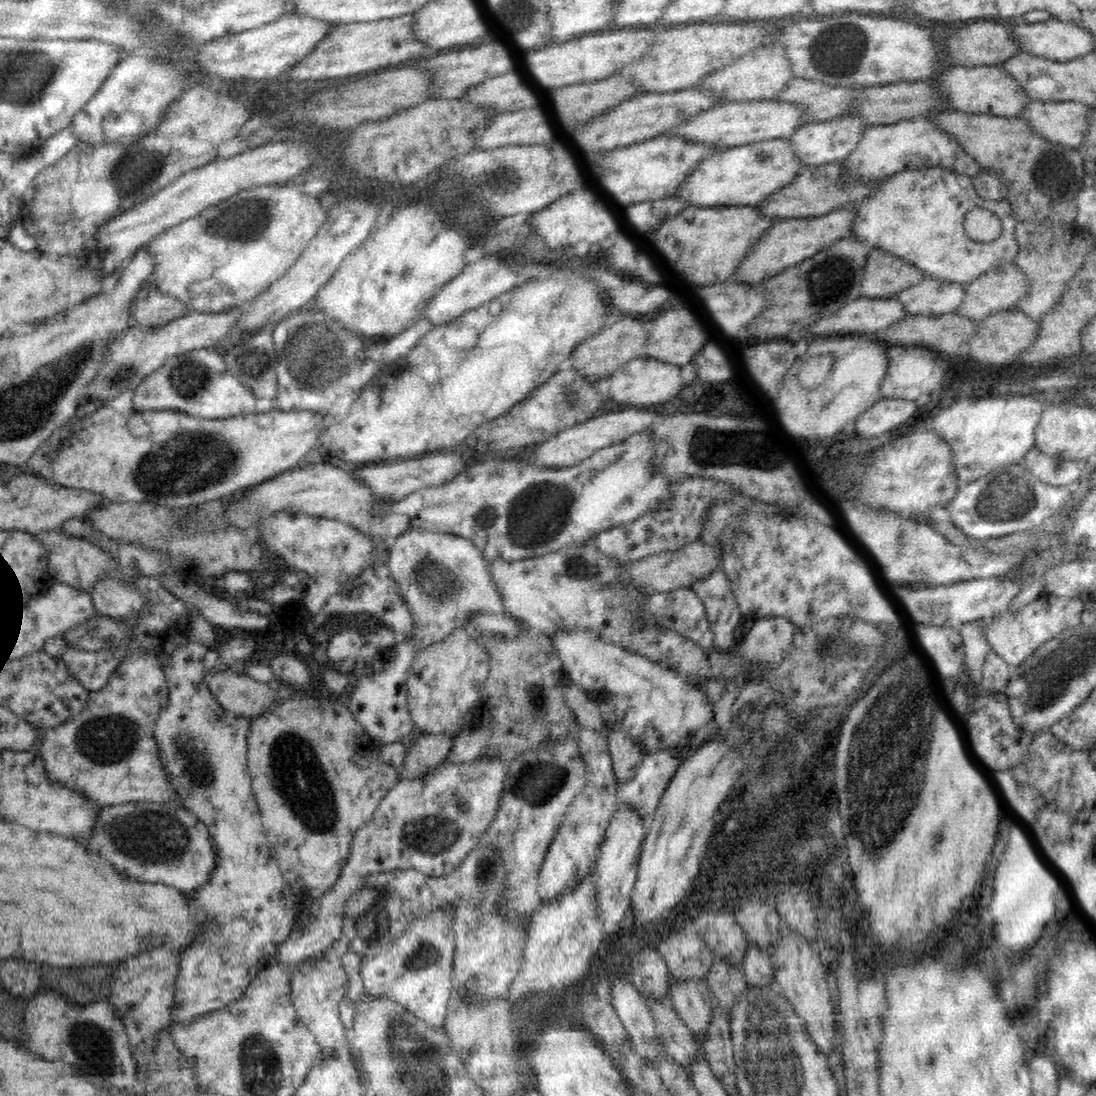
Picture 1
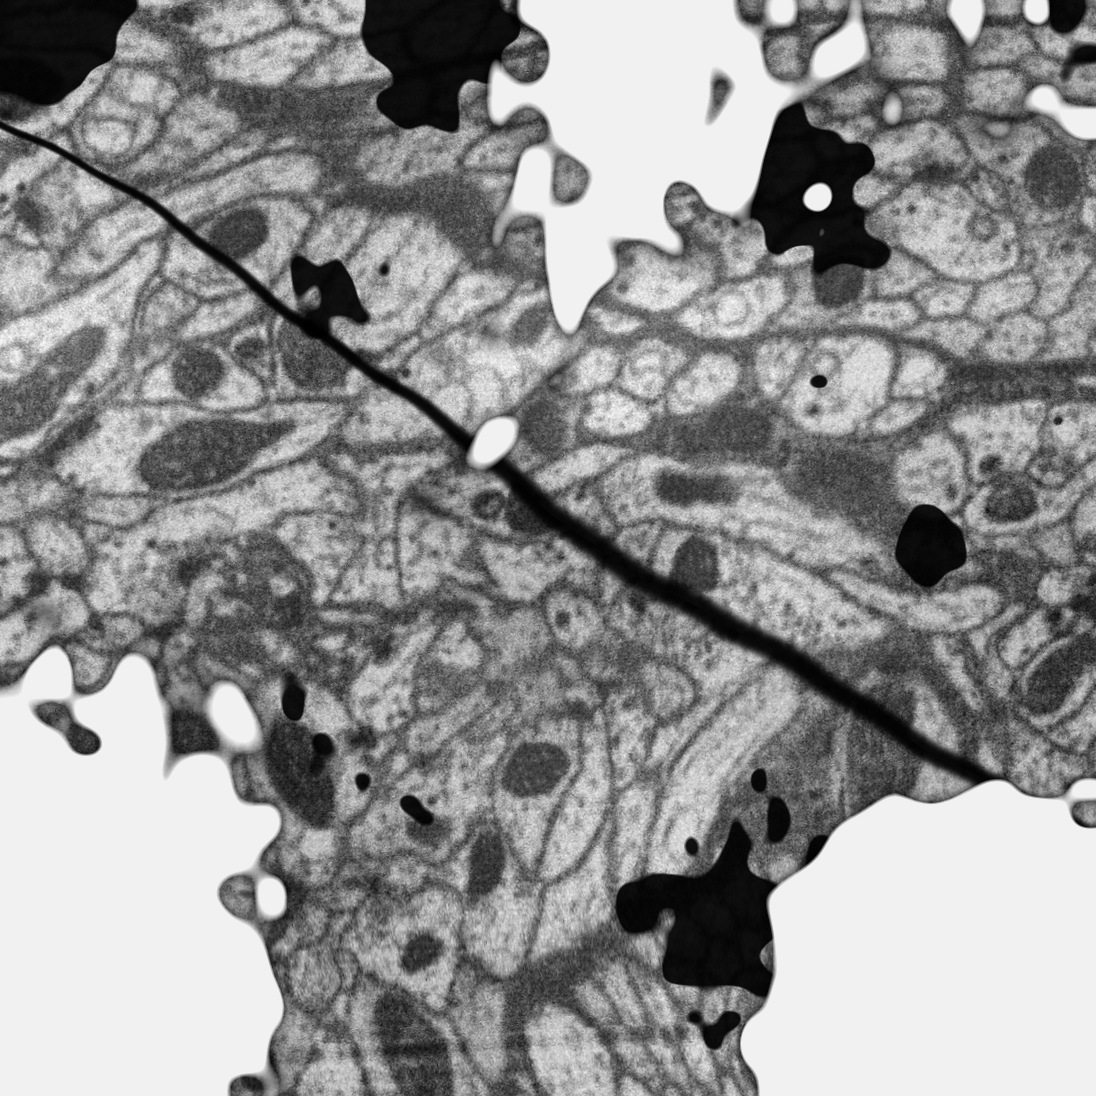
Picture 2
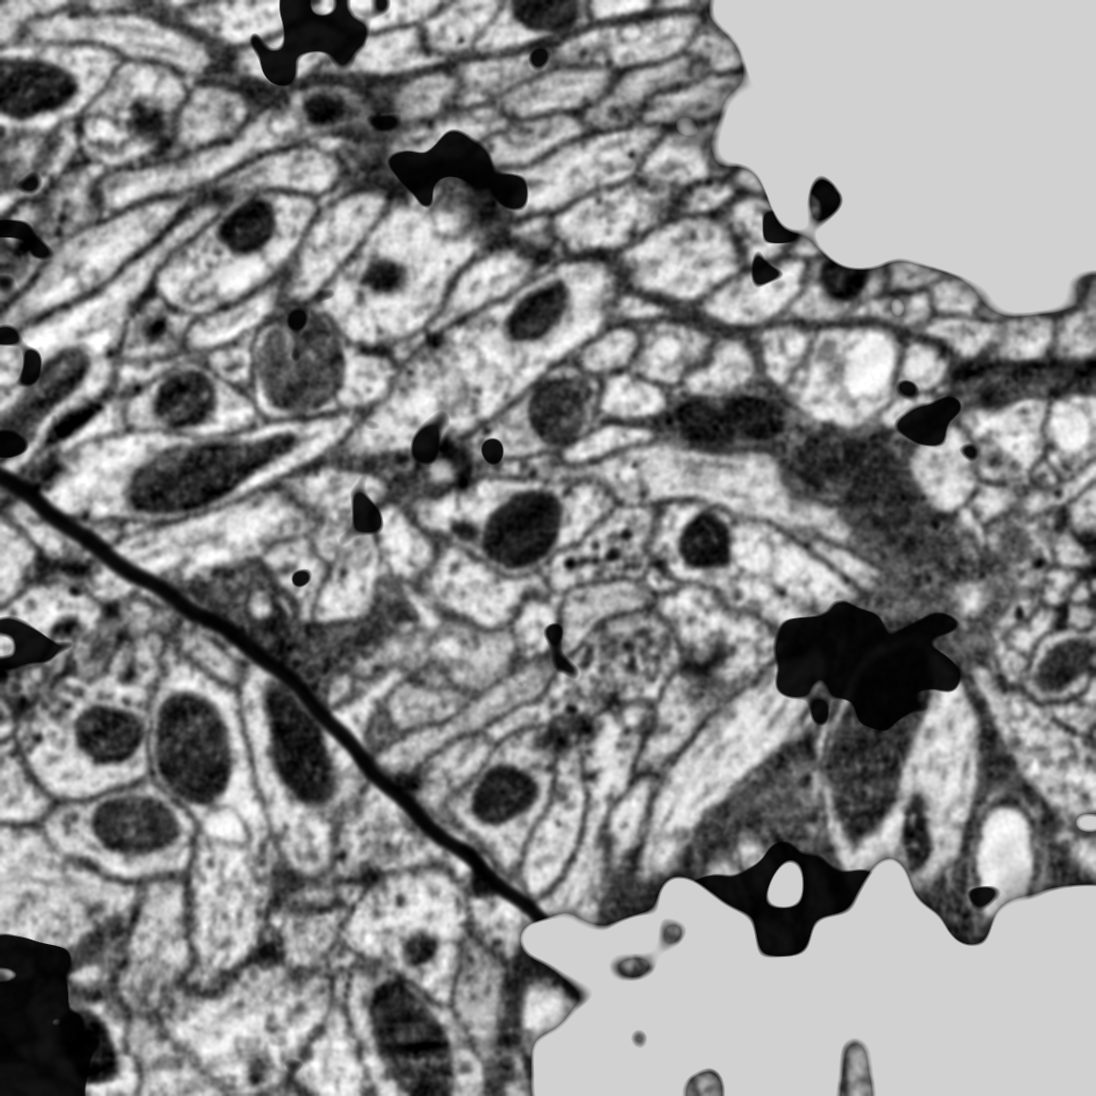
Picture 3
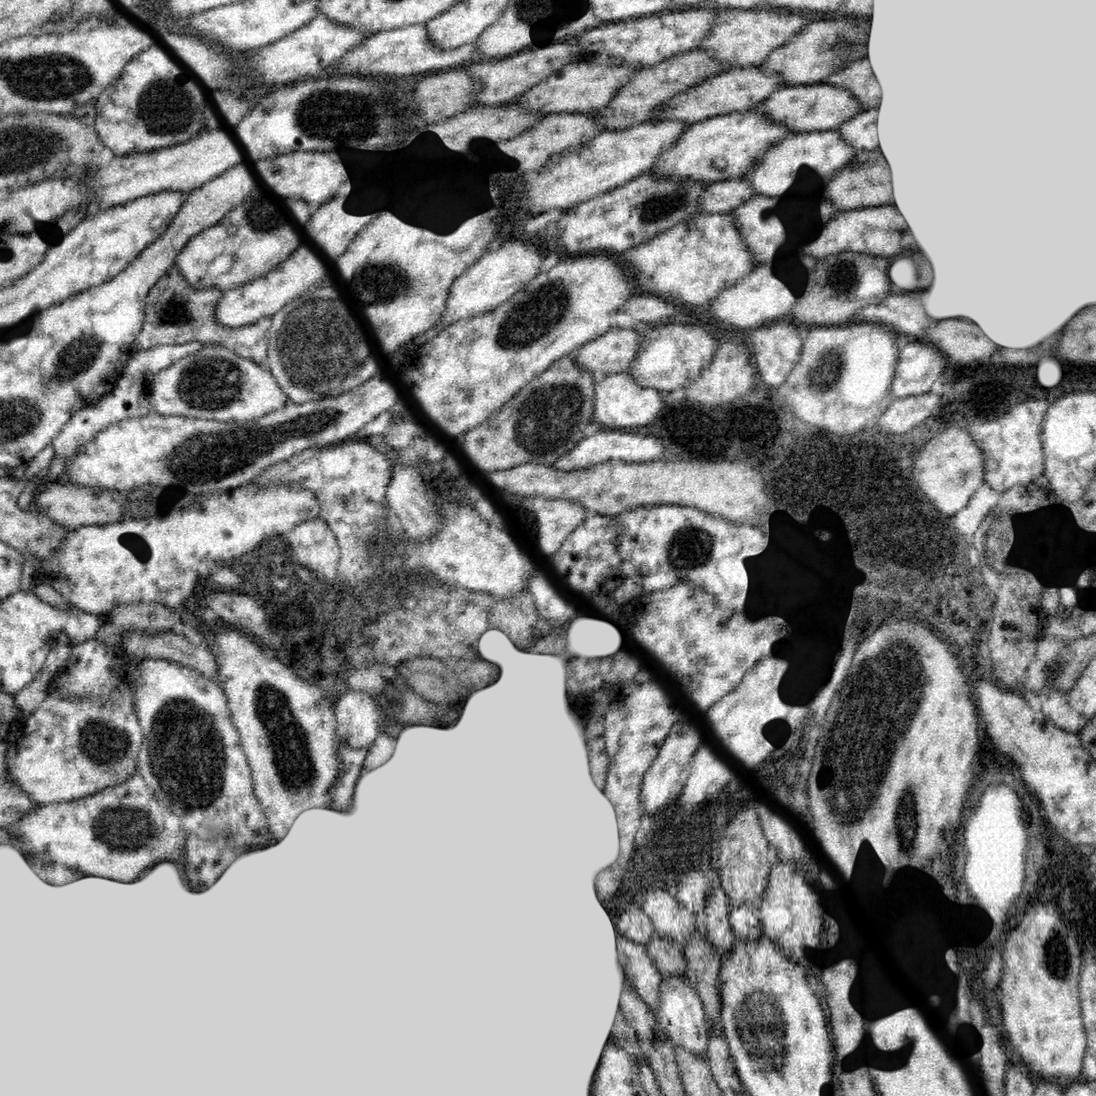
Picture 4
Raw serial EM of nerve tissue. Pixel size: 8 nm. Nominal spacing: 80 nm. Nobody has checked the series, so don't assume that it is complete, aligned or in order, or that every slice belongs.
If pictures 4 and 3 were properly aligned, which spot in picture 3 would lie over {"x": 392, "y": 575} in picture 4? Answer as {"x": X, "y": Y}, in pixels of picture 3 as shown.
{"x": 370, "y": 597}

